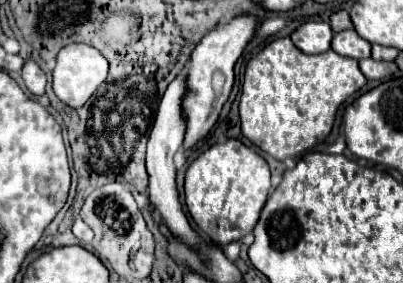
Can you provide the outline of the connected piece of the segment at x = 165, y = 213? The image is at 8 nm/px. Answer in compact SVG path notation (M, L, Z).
M180 75L178 79L174 79L168 85L168 89L166 89L162 101L160 101L158 115L156 115L156 121L154 121L150 139L148 139L146 169L148 169L148 177L150 177L150 185L148 185L150 201L152 201L154 209L158 211L158 215L162 219L162 225L168 227L178 239L182 239L190 247L196 247L196 245L200 245L200 235L188 225L188 219L182 213L182 207L180 207L180 201L178 201L178 191L176 191L176 181L174 181L176 179L174 155L182 147L182 137L184 137L184 131L186 131L184 117L180 115L180 111L182 111L182 93L184 93L184 75Z

